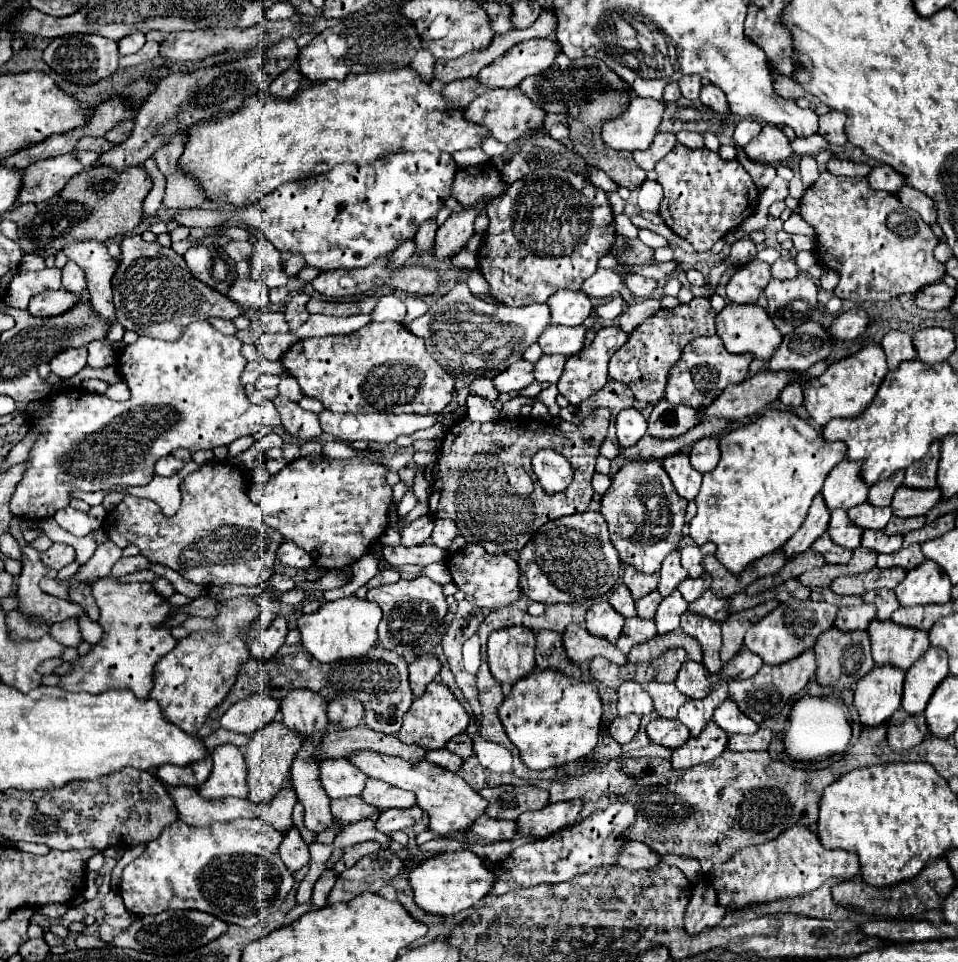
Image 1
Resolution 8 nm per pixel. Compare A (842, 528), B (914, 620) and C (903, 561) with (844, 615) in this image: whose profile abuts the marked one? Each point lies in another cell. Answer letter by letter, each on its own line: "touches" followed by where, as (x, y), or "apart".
A: apart
B: apart
C: apart

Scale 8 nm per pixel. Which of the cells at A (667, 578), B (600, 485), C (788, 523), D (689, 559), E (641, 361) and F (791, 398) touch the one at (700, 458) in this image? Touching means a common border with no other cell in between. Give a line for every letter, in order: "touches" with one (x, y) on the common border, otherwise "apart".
A: apart
B: apart
C: touches (718, 458)
D: apart
E: apart
F: apart

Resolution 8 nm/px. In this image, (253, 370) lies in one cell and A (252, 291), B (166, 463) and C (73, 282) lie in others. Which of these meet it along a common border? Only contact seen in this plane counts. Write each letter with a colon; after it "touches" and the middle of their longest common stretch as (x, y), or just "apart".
A: apart
B: apart
C: apart

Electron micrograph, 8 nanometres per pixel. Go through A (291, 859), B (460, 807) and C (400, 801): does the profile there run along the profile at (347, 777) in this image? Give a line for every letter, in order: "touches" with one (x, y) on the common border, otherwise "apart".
A: apart
B: touches (358, 768)
C: touches (364, 787)

